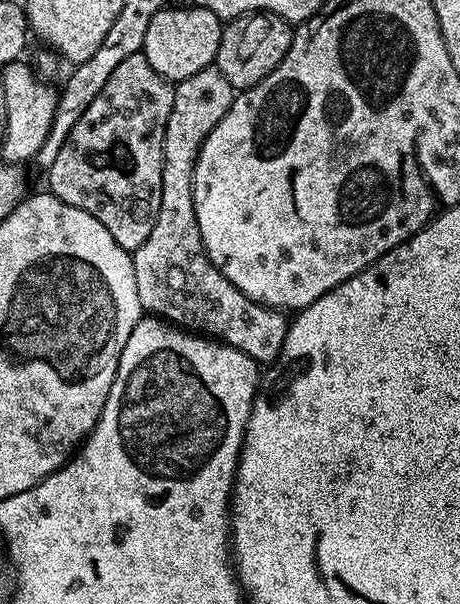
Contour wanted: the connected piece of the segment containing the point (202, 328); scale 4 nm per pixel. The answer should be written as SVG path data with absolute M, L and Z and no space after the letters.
M217 67L197 70L189 78L178 81L174 85L175 97L173 110L169 114L169 122L163 135L163 169L161 170L161 210L157 214L157 222L153 226L153 234L145 238L145 242L133 254L133 270L137 278L137 298L141 302L144 313L155 318L162 318L184 330L214 338L224 344L233 346L249 358L253 358L260 366L269 366L277 358L281 346L285 342L285 334L289 323L288 317L280 309L266 308L263 304L253 302L207 256L203 248L201 234L197 230L197 216L193 210L193 170L199 157L205 138L229 114L229 106L235 101L237 89L221 74Z

